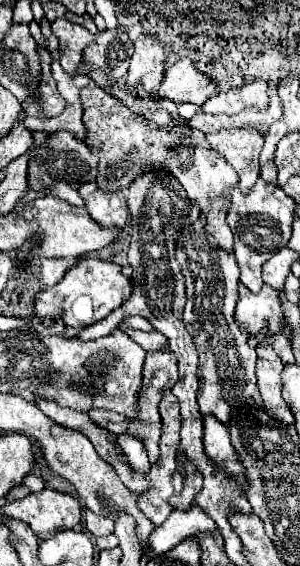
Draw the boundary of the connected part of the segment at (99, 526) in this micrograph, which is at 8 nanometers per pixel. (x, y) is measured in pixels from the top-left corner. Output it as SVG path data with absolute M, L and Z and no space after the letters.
M86 510L86 514L84 514L84 522L86 522L86 528L92 536L108 536L114 530L112 518L102 516L102 514L94 514L90 510Z

